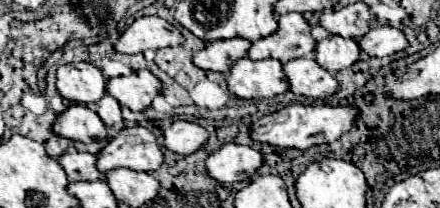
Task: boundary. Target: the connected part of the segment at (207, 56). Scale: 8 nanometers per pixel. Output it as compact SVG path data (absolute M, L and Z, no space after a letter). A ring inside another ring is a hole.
M222 39L222 41L212 41L206 43L204 49L196 51L192 57L192 63L204 71L228 71L228 67L236 61L246 57L250 49L250 41L246 39Z

